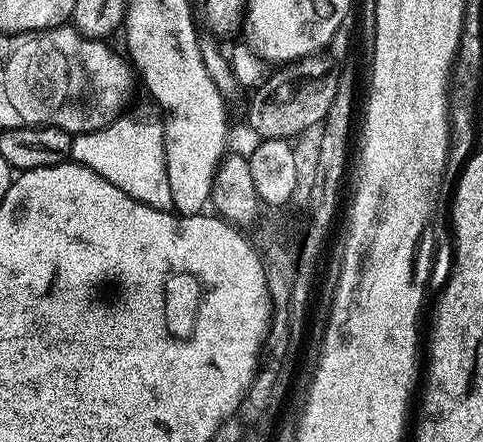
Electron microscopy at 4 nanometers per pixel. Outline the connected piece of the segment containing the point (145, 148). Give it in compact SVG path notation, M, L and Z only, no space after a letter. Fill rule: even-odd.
M122 115L93 133L74 136L69 155L76 164L86 165L88 169L95 171L95 175L107 179L107 183L131 195L131 199L147 207L166 211L173 209L171 183L167 179L165 166L163 125L160 120L144 121L141 117Z

